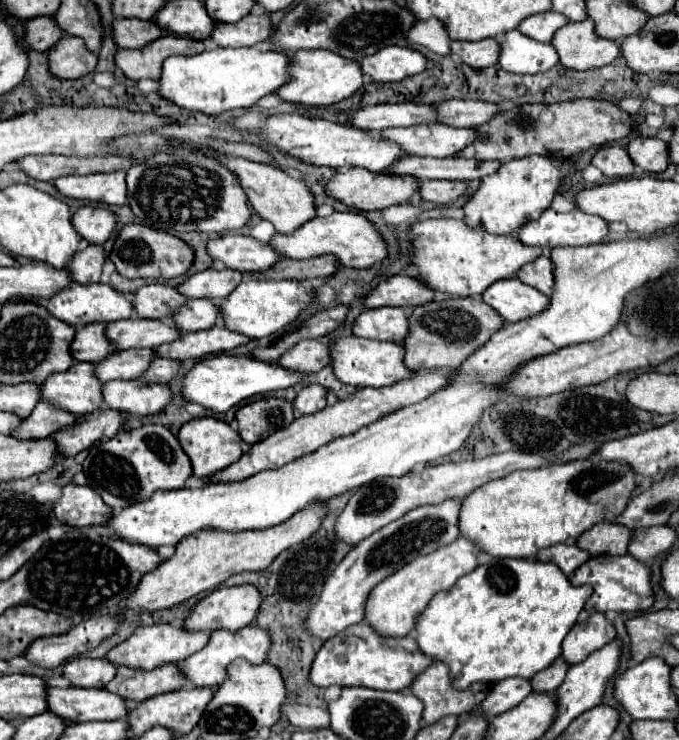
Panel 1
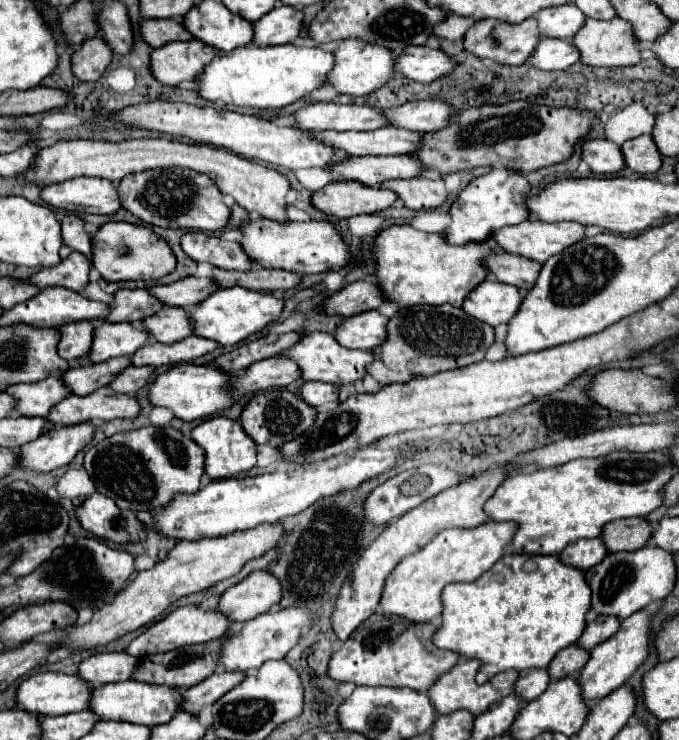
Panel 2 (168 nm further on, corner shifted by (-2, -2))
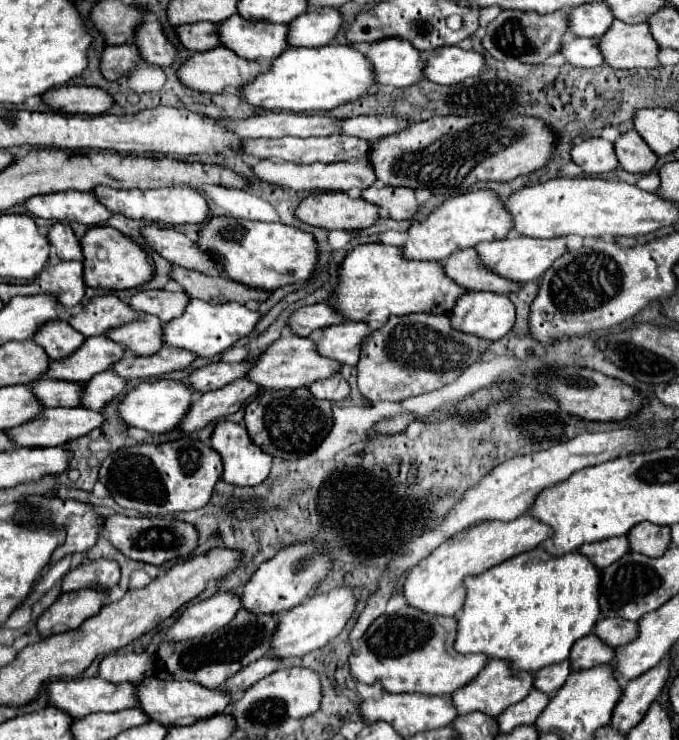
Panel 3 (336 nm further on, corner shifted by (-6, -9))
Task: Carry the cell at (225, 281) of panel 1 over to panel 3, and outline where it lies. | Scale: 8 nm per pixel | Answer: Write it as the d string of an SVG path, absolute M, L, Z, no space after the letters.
M170 280L163 289L138 290L137 288L136 294L130 298L128 304L136 312L154 314L162 322L168 322L184 312L188 296L178 283Z

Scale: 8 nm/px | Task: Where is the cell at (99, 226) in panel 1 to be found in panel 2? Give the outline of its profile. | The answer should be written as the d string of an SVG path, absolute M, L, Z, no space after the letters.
M66 215L62 219L62 239L74 251L80 251L88 257L92 255L92 239L86 233L84 221L78 215Z

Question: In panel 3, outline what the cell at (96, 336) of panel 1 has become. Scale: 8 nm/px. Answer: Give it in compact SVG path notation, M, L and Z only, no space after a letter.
M50 320L34 332L32 340L46 350L50 360L54 360L66 358L68 354L78 350L84 342L84 336L72 326L68 326L68 322L64 320Z

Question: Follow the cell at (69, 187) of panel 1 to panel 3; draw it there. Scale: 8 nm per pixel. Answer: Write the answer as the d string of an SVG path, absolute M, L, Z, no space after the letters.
M56 192L36 198L28 198L24 208L38 218L52 218L60 222L80 222L86 226L96 226L110 218L110 212L96 202L92 192Z

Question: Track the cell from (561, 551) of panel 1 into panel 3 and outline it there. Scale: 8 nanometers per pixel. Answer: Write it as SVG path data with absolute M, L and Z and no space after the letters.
M626 536L606 538L604 542L592 542L592 544L584 544L580 548L580 552L584 556L588 556L592 560L592 564L596 564L598 568L606 568L612 562L620 560L628 550L630 550L630 544L628 544Z

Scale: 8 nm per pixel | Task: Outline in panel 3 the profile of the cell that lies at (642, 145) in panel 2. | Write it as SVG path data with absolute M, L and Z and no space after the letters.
M628 130L620 134L618 140L614 142L614 150L620 166L626 172L632 172L632 174L650 172L656 164L656 154L648 148L648 144L640 138L636 130Z

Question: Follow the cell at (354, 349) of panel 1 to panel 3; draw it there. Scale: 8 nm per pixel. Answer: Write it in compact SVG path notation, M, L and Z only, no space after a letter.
M280 336L256 358L256 362L248 370L246 378L264 390L280 390L280 388L310 386L316 380L336 374L336 370L342 370L342 366L338 362L328 360L328 358L320 358L320 354L316 354L314 342L310 338L298 338L298 336L284 338L284 336Z

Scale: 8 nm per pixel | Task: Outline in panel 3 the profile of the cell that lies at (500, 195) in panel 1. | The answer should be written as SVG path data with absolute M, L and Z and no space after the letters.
M474 190L454 198L444 200L438 208L434 208L422 222L414 222L408 228L408 240L402 246L402 254L408 260L434 260L442 262L448 254L458 248L474 248L486 240L504 238L512 230L512 220L504 210L500 198L490 190Z

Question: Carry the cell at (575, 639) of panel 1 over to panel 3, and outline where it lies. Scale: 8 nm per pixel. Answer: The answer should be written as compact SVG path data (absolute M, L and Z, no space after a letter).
M602 618L598 620L594 632L612 648L626 646L638 636L638 622L628 622L624 618Z

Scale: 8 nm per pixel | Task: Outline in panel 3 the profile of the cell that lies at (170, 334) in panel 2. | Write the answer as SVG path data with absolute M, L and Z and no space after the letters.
M140 314L132 322L108 330L106 336L112 342L124 346L126 352L132 352L136 356L148 356L164 346L164 342L160 342L160 324L160 318Z

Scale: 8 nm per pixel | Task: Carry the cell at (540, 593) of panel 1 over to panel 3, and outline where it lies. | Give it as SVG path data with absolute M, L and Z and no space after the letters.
M534 548L480 576L466 578L466 604L458 616L454 648L460 654L486 654L510 660L512 668L536 672L570 656L576 640L590 634L600 618L600 570L580 552L552 556Z

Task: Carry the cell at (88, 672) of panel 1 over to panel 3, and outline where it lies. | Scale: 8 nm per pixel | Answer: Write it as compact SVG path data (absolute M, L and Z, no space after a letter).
M110 654L100 662L100 676L108 682L142 682L148 668L152 670L156 662L154 654Z

